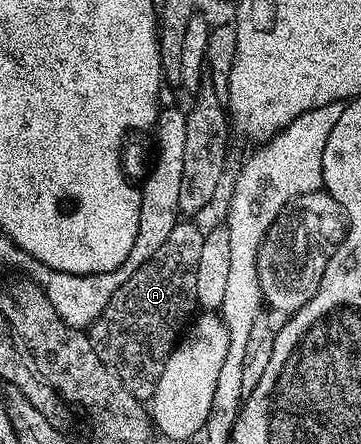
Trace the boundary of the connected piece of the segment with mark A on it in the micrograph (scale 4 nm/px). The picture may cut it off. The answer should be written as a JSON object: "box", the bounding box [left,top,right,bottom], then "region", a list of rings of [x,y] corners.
{"box":[87,220,205,404],"region":[[[181,220],[175,228],[171,228],[171,236],[167,236],[163,248],[159,248],[155,256],[148,258],[120,286],[115,296],[111,296],[107,308],[103,308],[103,312],[87,330],[91,344],[95,348],[95,356],[99,356],[99,360],[103,360],[103,364],[120,380],[123,388],[131,392],[131,396],[135,396],[143,404],[152,399],[155,384],[159,384],[159,376],[163,372],[163,364],[169,359],[170,352],[179,341],[179,335],[186,329],[191,315],[199,306],[197,269],[199,268],[199,252],[203,252],[205,234],[193,222],[196,221]]]}

